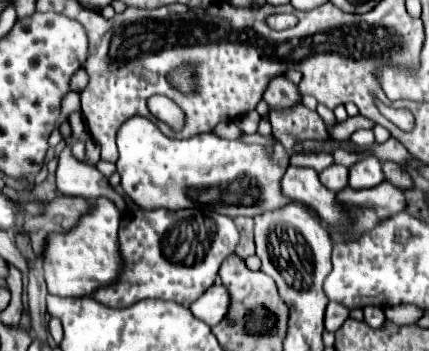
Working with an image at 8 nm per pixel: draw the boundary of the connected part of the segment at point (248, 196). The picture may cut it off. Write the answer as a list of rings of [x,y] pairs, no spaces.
[[[134,116],[120,126],[116,144],[120,150],[116,168],[122,178],[122,190],[140,208],[146,208],[146,210],[154,210],[158,206],[164,206],[168,210],[200,208],[200,210],[214,210],[230,218],[236,218],[236,216],[256,216],[260,212],[274,210],[288,204],[288,198],[280,194],[280,178],[288,168],[288,154],[284,152],[282,146],[276,146],[274,156],[268,158],[264,146],[246,146],[236,140],[218,138],[212,132],[196,134],[194,138],[186,138],[186,140],[176,140],[176,138],[172,140],[166,134],[162,134],[154,122],[142,116]]]

